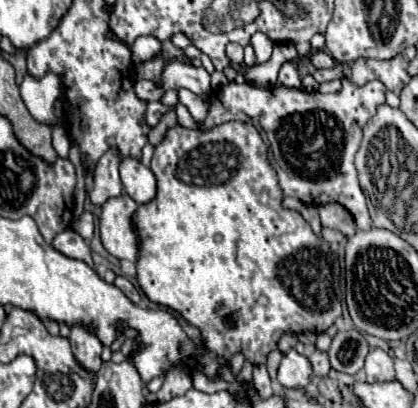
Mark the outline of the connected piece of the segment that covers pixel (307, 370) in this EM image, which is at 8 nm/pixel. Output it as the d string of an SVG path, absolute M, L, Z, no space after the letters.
M289 349L279 363L277 381L287 389L303 389L311 381L311 363L295 349Z

